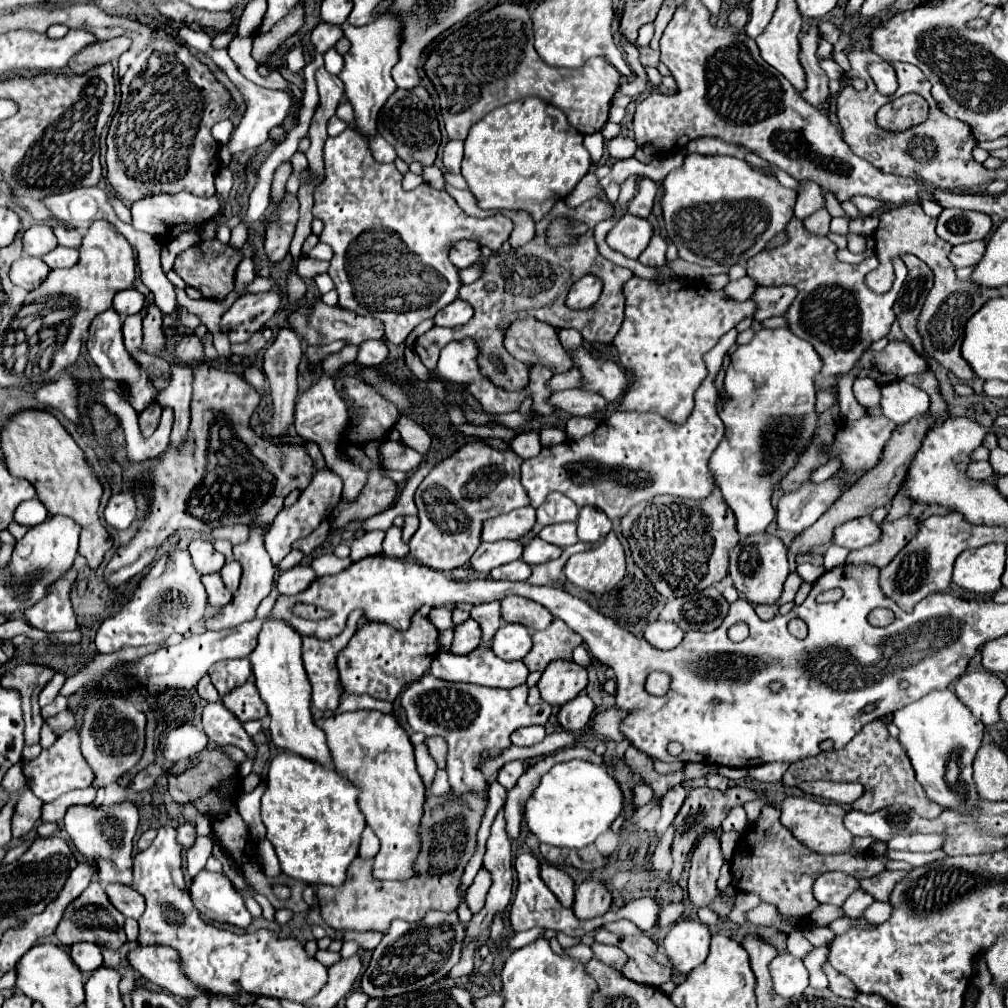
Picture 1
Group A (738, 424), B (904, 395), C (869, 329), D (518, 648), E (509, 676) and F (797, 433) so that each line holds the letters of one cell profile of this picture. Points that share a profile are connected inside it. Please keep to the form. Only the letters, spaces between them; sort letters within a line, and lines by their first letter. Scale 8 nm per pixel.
A F
B
C
D
E

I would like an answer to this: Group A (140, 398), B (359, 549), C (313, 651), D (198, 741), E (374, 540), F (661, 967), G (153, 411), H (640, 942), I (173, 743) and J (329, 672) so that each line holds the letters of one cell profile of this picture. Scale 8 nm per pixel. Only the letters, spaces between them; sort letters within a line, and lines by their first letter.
A
B E
C J
D I
F H
G

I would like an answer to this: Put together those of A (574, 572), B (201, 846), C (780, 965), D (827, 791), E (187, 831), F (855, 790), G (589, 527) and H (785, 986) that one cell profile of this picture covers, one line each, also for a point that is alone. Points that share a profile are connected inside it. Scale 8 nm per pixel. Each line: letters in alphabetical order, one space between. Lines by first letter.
A
B
C H
D F
E
G

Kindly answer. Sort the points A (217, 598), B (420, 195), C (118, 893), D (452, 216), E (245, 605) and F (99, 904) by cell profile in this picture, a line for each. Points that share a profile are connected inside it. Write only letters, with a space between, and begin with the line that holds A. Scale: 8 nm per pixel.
A
B D
C
E
F

